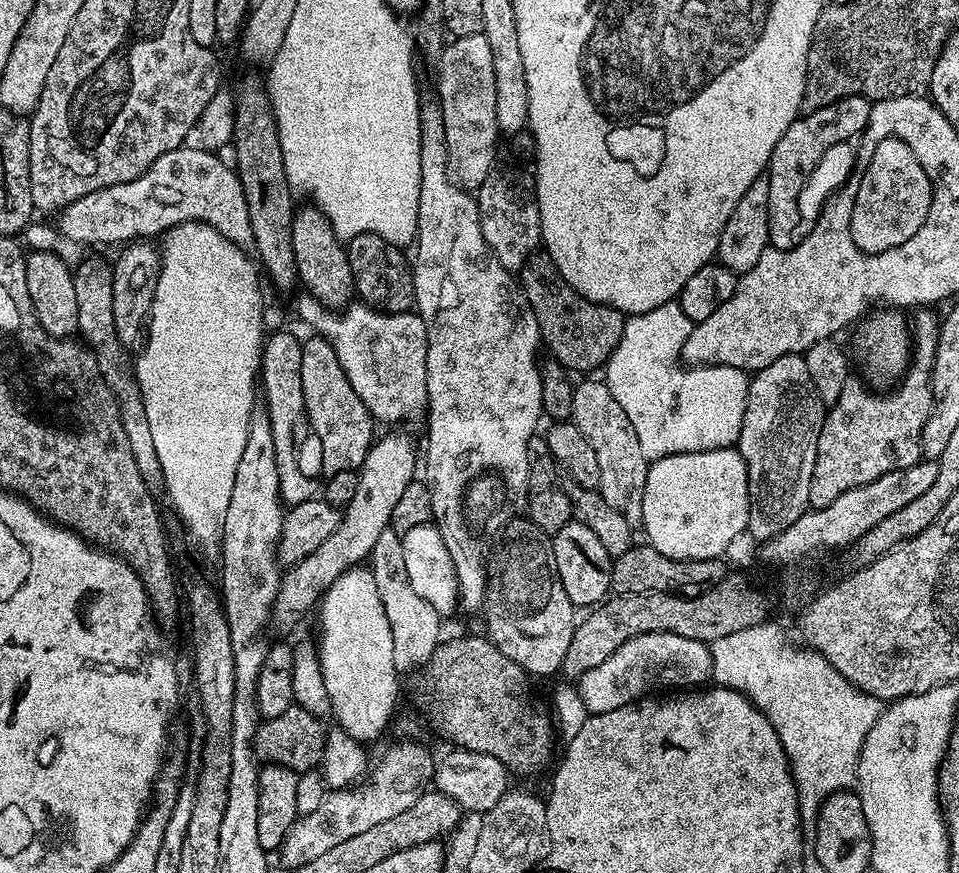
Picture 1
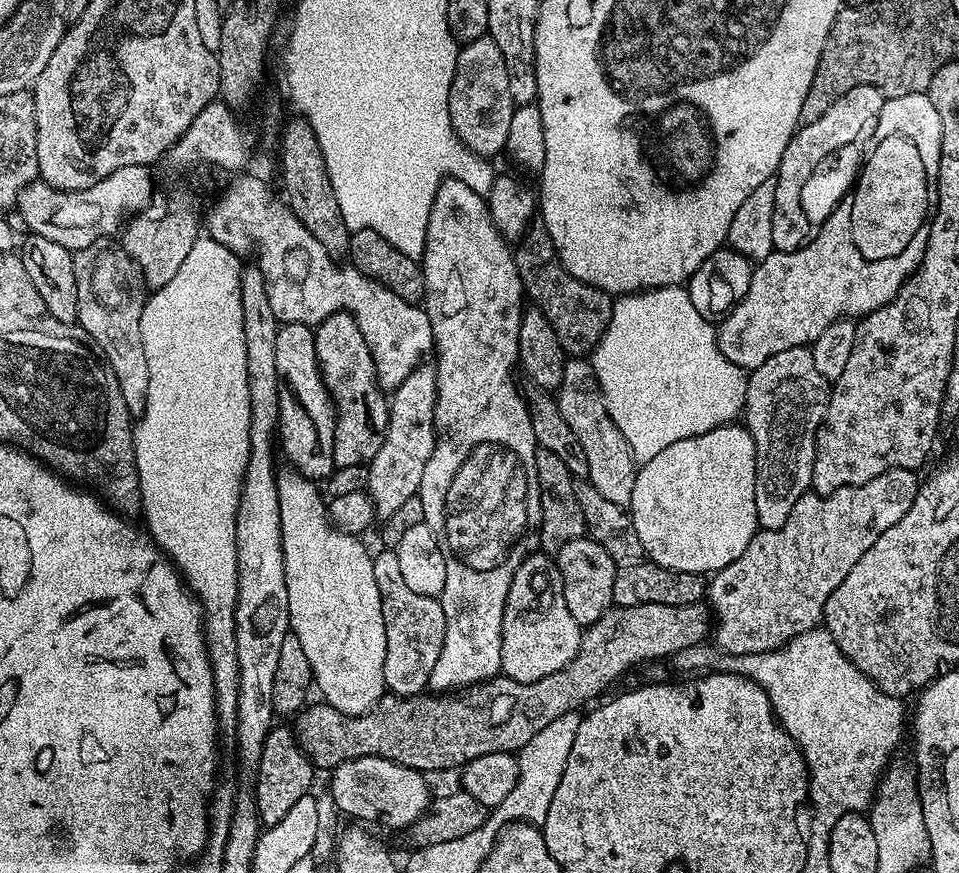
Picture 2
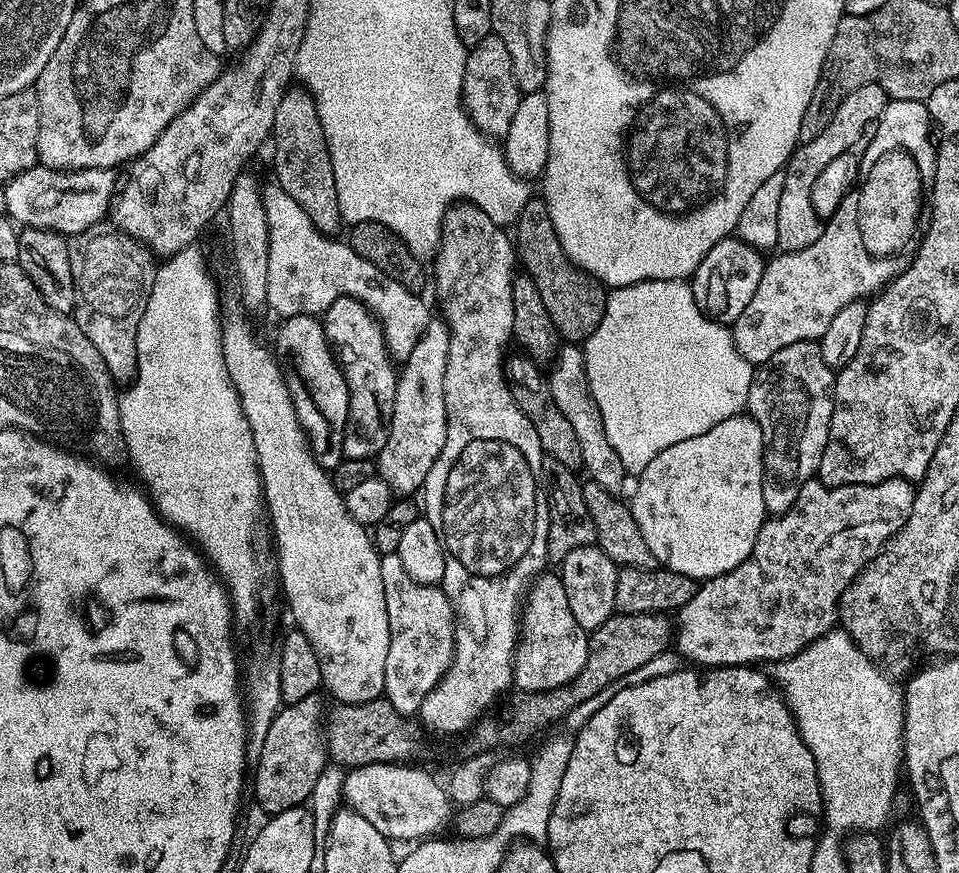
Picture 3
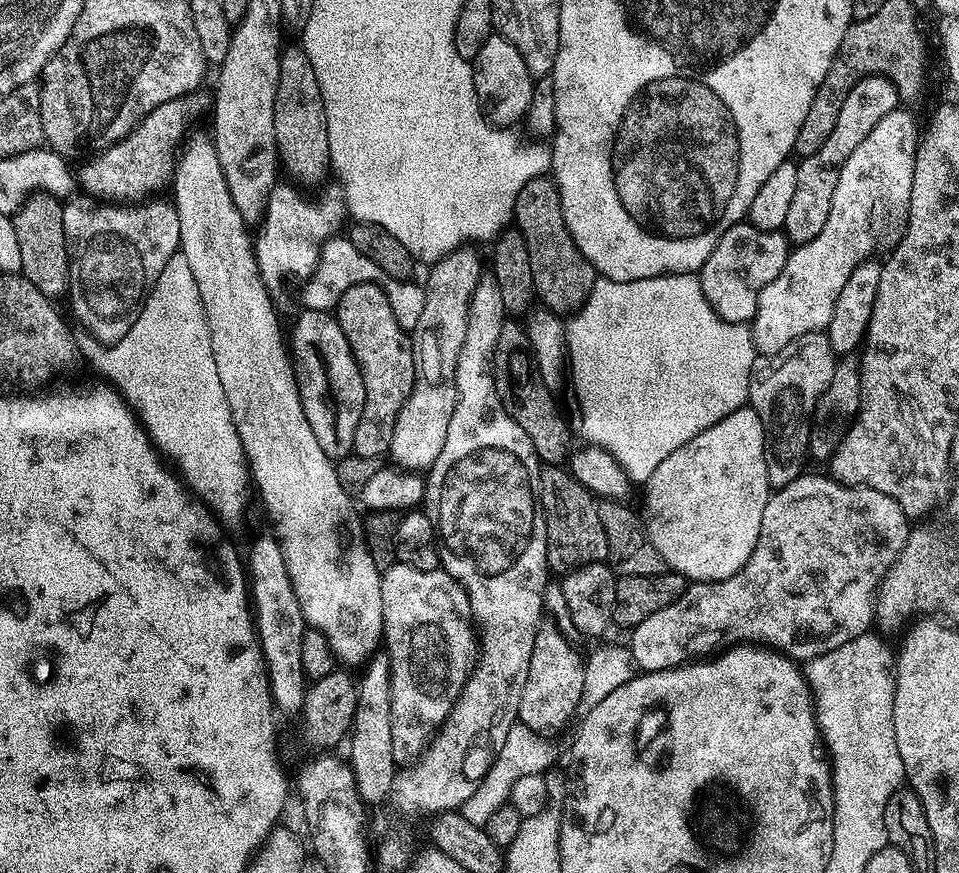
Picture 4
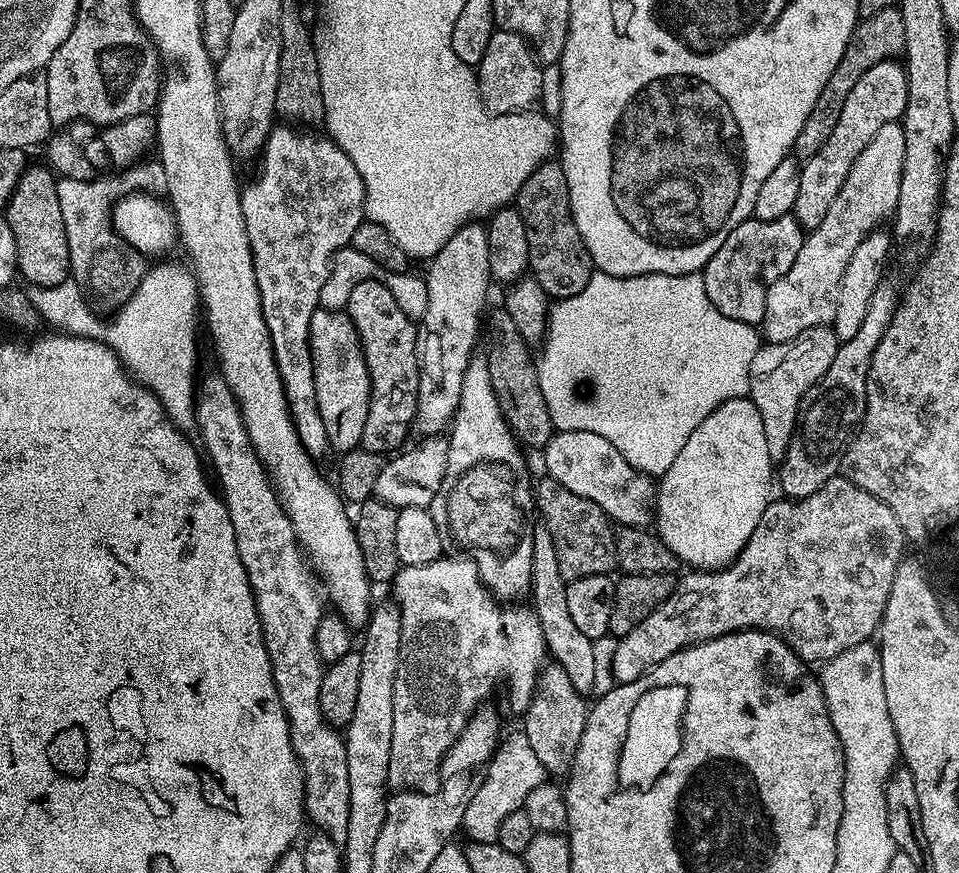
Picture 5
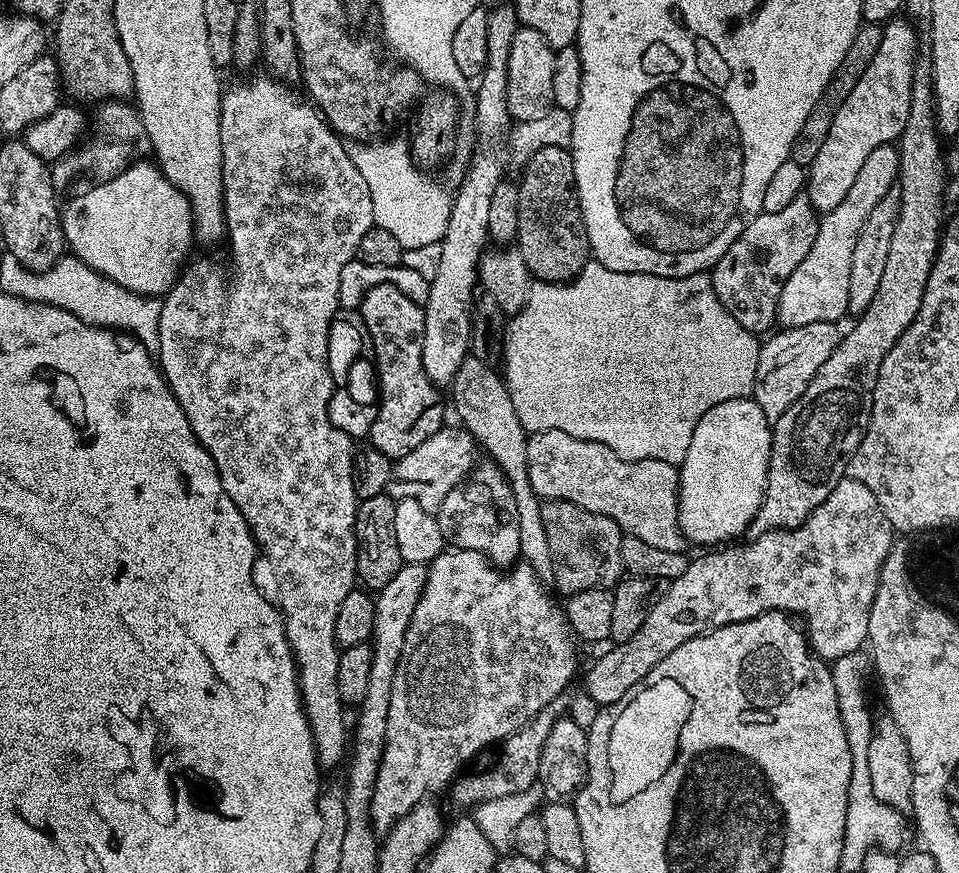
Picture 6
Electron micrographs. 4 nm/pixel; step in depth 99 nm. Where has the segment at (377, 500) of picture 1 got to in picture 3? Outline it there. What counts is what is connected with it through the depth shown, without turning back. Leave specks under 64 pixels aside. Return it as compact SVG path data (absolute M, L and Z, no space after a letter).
M440 318L429 319L426 330L401 365L394 394L394 414L390 422L390 434L386 446L382 446L378 457L378 475L397 493L423 489L430 466L442 454L442 446L448 440L448 411L444 397L446 358L449 357L449 330L447 323Z

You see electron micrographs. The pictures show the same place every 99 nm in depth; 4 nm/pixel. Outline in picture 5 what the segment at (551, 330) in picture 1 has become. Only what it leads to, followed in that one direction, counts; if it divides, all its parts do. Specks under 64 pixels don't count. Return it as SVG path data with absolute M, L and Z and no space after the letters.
M559 159L546 160L518 190L514 207L518 214L522 214L522 226L526 226L526 243L530 246L530 258L528 267L531 279L542 286L542 290L553 301L565 300L574 294L582 294L590 282L594 271L594 265L590 258L590 250L586 250L586 242L582 242L582 234L578 234L578 226L572 217L570 210L570 190L566 186L566 174L562 170Z

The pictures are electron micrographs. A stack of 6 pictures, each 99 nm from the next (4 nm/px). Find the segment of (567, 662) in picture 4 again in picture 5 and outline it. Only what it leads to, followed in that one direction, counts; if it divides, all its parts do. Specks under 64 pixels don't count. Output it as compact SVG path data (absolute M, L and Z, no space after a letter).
M549 663L540 673L534 698L522 716L522 731L549 777L564 778L572 770L572 763L578 754L578 742L582 742L582 730L586 730L589 705L584 702L585 697L574 688L560 664Z

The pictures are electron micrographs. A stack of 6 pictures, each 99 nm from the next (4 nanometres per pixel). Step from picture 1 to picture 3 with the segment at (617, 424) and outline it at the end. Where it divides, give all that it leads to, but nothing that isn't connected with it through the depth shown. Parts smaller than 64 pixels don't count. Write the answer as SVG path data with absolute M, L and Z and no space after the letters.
M564 342L555 349L556 361L552 369L547 369L546 379L548 389L562 415L570 421L574 434L578 438L580 447L580 463L583 471L588 471L587 479L593 484L602 486L608 492L619 493L624 484L626 473L622 462L610 446L604 434L602 420L598 414L598 406L590 394L590 386L586 378L586 366L584 365L584 350L579 343Z

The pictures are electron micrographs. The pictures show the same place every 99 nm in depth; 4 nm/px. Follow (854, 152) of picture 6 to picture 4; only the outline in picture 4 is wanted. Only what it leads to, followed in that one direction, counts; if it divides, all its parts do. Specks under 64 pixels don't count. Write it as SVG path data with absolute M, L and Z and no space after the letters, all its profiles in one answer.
M868 76L849 90L842 106L838 110L838 122L834 122L834 130L826 138L814 154L803 157L797 163L798 187L794 190L794 198L790 201L790 210L786 213L786 222L782 229L788 238L789 245L799 246L818 238L822 234L822 226L829 217L830 206L834 198L834 186L838 186L838 178L846 158L854 156L854 150L878 126L886 114L890 114L901 103L901 96L886 77Z

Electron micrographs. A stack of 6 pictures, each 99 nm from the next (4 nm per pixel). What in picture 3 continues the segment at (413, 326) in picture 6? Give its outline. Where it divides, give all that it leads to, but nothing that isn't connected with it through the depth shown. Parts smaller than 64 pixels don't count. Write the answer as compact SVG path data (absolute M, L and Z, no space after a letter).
M353 296L329 300L322 319L328 343L338 353L340 367L344 369L350 394L348 425L344 431L344 455L349 460L371 460L379 457L390 434L398 379L398 368L392 353L388 351L384 328L374 313Z

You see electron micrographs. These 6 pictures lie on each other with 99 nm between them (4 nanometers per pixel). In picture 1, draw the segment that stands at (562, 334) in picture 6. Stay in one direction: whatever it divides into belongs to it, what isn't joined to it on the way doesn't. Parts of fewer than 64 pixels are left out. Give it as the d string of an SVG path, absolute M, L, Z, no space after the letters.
M663 304L654 310L646 310L637 316L629 315L624 322L622 338L618 342L614 354L609 358L602 372L603 379L607 383L610 394L614 394L614 402L618 402L618 406L622 406L622 410L626 410L626 418L630 418L630 424L634 426L634 432L638 434L638 444L642 446L642 454L649 462L660 460L664 456L682 454L683 452L705 452L707 448L733 447L740 439L742 418L744 417L746 398L748 397L748 382L750 376L742 368L718 366L717 364L709 364L707 366L681 366L679 363L677 363L678 365L672 364L672 312L674 316L672 304Z

